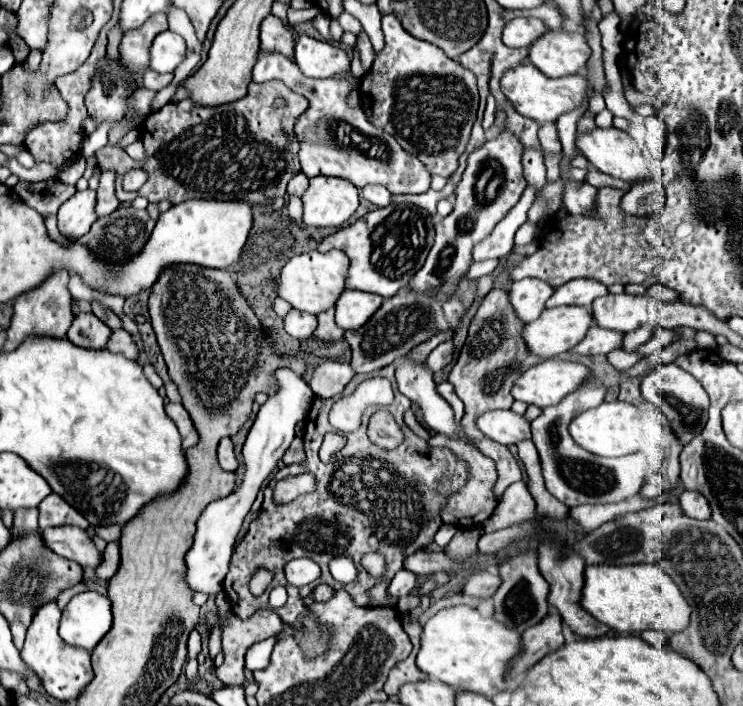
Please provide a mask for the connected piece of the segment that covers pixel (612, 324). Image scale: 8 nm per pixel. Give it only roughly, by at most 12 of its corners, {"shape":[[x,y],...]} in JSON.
{"shape":[[642,295],[592,303],[598,327],[628,333],[648,321]]}

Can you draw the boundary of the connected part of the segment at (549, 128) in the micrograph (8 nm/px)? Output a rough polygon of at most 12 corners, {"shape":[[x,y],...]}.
{"shape":[[554,123],[538,131],[544,155],[562,151]]}

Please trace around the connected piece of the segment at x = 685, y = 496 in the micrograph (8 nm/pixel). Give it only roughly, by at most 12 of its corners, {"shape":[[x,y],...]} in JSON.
{"shape":[[684,491],[680,507],[692,519],[710,519],[710,505],[698,491]]}

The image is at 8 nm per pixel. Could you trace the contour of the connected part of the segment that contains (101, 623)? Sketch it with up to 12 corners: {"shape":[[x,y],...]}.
{"shape":[[74,595],[60,637],[92,651],[110,627],[108,597]]}

